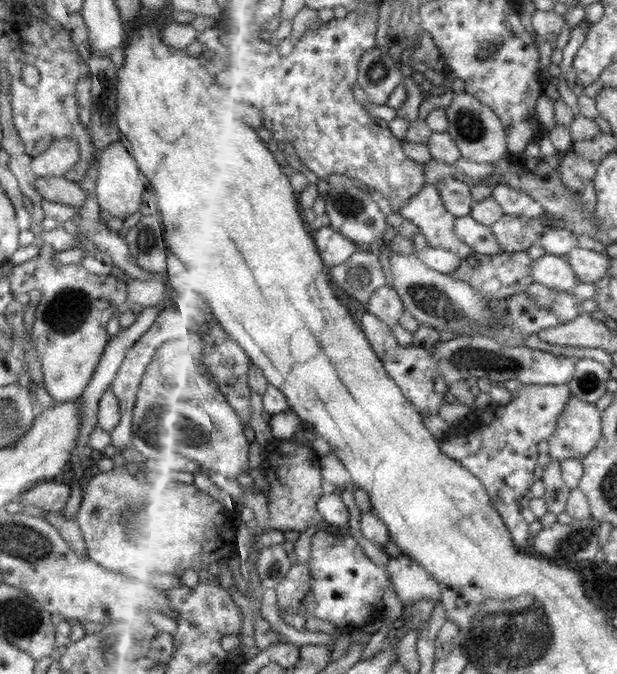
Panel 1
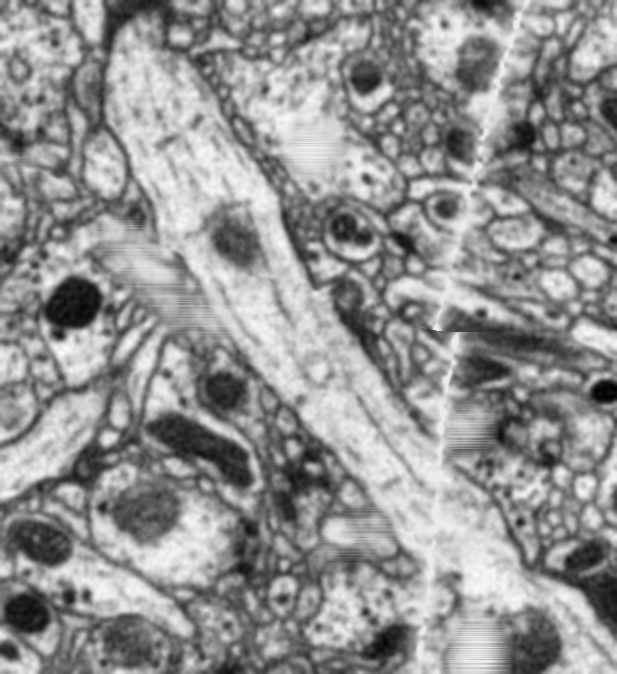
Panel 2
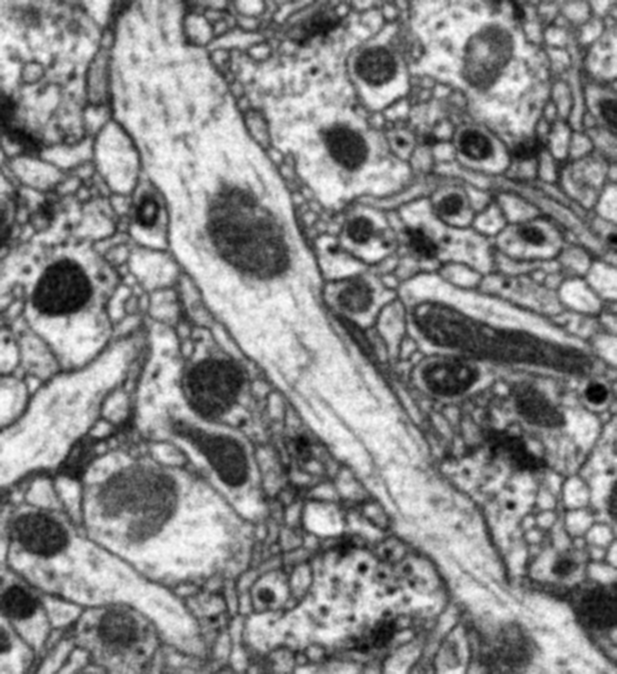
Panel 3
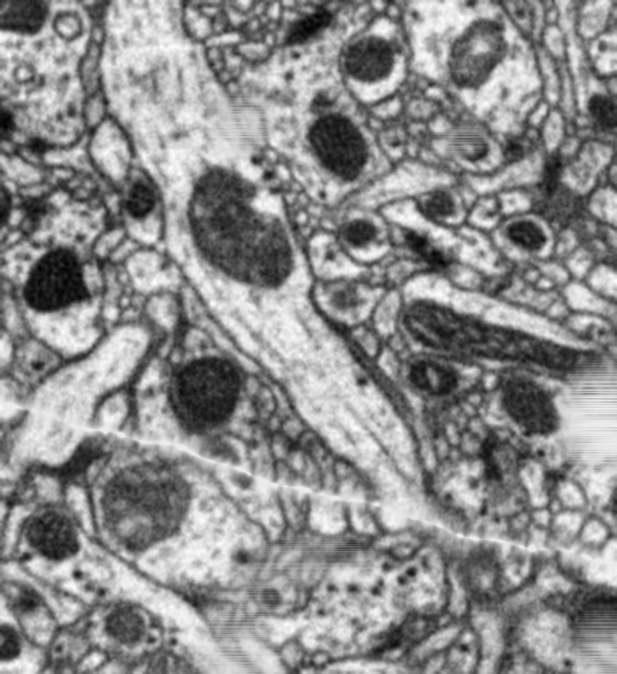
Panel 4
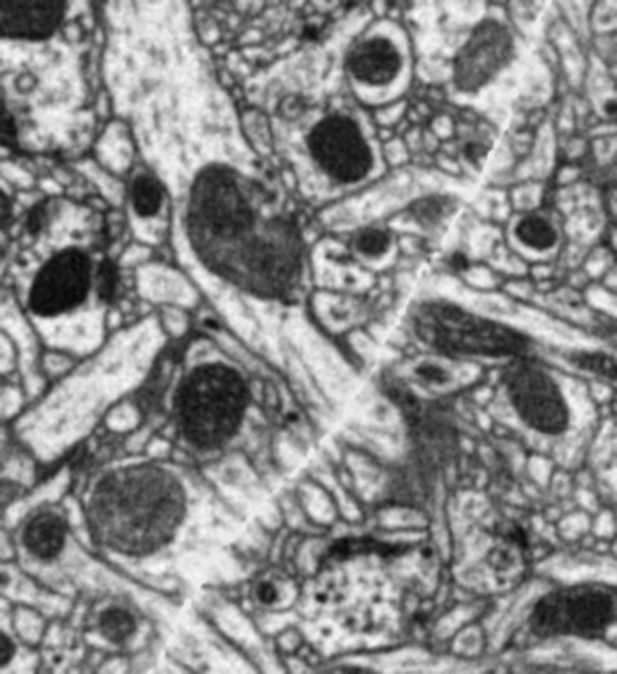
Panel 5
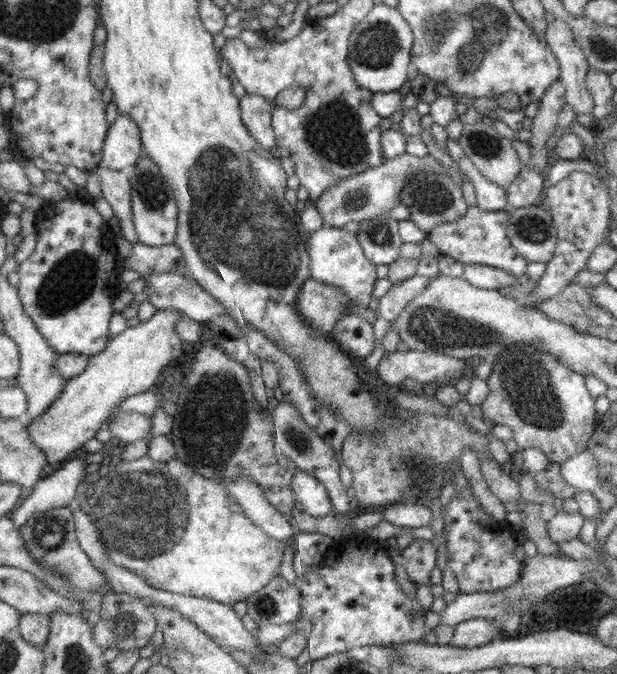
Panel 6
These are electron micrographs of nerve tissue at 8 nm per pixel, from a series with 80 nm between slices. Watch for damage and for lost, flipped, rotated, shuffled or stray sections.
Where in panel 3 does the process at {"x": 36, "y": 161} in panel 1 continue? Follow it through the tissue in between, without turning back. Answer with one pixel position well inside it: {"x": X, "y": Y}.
{"x": 64, "y": 157}

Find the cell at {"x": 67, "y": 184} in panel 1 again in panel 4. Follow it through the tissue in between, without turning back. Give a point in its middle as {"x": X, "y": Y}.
{"x": 21, "y": 172}

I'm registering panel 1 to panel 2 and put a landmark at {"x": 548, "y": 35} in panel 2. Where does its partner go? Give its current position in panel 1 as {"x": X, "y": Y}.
{"x": 556, "y": 31}

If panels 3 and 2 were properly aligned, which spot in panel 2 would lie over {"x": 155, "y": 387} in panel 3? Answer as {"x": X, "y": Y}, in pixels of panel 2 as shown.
{"x": 165, "y": 397}

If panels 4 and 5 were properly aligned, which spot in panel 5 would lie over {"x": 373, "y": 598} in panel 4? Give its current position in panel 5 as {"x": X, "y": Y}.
{"x": 368, "y": 592}

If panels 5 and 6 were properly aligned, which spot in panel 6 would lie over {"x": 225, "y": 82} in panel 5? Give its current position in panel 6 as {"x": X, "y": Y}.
{"x": 225, "y": 70}

